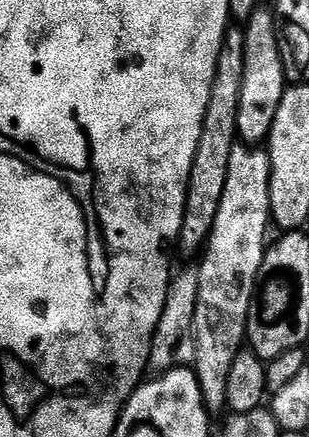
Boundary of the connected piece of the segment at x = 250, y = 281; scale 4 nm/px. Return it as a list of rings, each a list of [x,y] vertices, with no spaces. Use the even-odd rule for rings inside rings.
[[[235,143],[232,156],[228,158],[228,180],[224,182],[224,195],[220,195],[220,211],[216,211],[216,223],[212,223],[210,237],[201,254],[202,265],[197,266],[198,294],[194,312],[194,364],[192,366],[204,403],[211,414],[218,415],[226,409],[228,395],[228,371],[236,355],[243,352],[246,341],[246,320],[254,294],[254,282],[258,279],[260,263],[268,248],[266,224],[271,224],[270,216],[270,155],[265,148]]]

